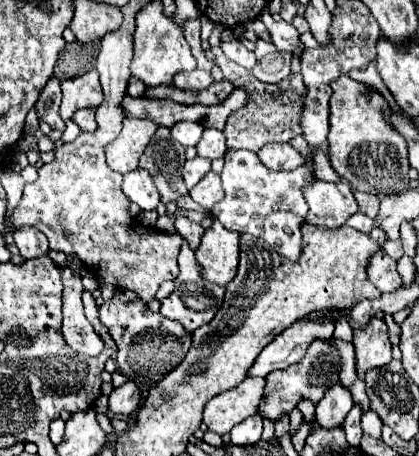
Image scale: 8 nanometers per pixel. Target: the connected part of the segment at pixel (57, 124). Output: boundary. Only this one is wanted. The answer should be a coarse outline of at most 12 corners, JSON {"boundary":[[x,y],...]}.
{"boundary":[[52,76],[36,102],[36,114],[64,132],[58,114],[60,80]]}

